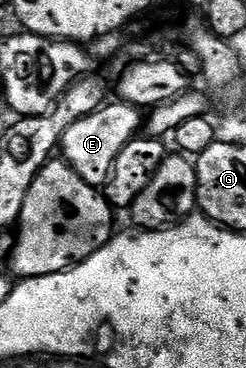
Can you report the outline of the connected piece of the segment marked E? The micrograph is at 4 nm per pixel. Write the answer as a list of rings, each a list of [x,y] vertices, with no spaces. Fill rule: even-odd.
[[[124,101],[113,102],[106,102],[105,106],[95,113],[75,121],[75,125],[71,125],[67,133],[63,133],[59,148],[65,162],[72,165],[75,173],[79,173],[79,177],[83,177],[87,185],[98,189],[104,188],[115,165],[115,157],[119,157],[123,145],[127,145],[127,141],[138,138],[140,131],[137,130],[140,127],[142,130],[143,127],[143,115],[138,108]]]

